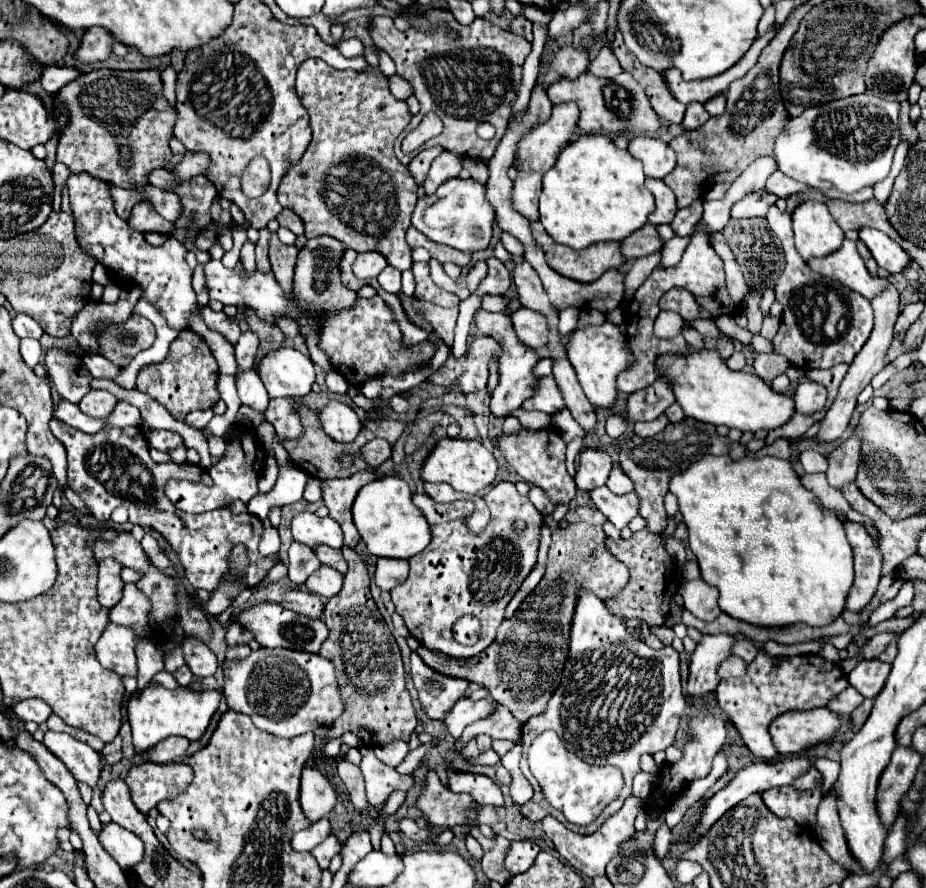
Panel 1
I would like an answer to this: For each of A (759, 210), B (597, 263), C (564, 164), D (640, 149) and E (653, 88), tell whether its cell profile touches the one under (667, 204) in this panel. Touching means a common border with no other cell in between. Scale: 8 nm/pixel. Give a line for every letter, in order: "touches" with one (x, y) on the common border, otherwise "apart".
A: apart
B: apart
C: touches (653, 198)
D: touches (654, 178)
E: apart

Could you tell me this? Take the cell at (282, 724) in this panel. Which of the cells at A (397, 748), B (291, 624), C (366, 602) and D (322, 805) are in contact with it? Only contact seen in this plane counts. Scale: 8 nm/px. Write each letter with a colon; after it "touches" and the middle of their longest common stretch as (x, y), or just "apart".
A: apart
B: touches (289, 648)
C: touches (338, 687)
D: apart

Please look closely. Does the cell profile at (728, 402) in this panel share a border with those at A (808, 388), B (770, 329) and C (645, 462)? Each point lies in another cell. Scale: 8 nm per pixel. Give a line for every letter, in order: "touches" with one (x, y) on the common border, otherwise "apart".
A: touches (794, 402)
B: apart
C: touches (702, 422)

